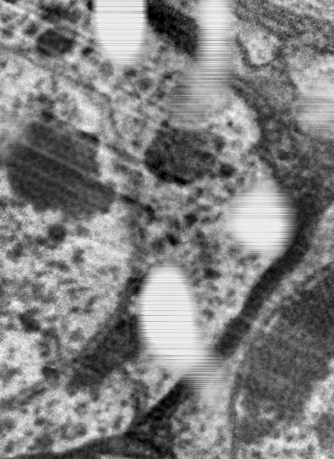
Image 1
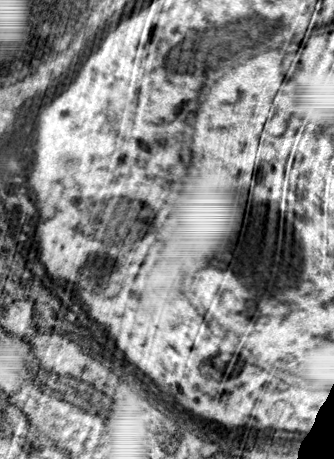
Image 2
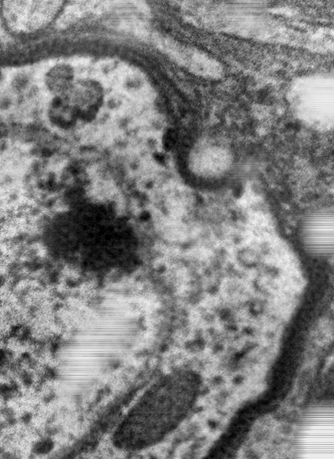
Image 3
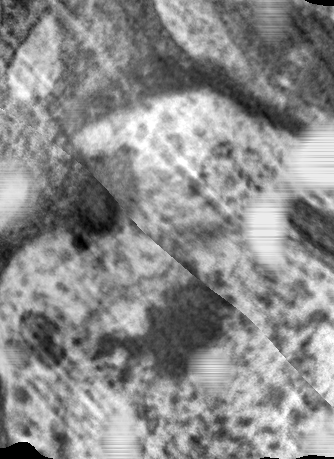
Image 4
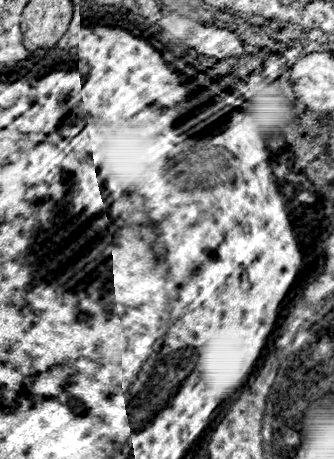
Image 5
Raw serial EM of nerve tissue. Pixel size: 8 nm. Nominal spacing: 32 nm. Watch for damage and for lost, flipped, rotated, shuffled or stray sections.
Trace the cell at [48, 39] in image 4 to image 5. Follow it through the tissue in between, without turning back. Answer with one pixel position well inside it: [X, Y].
[325, 84]

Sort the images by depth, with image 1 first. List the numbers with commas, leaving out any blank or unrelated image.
1, 2, 5, 4, 3

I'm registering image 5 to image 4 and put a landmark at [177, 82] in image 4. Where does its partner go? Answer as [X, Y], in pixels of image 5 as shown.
[297, 230]

